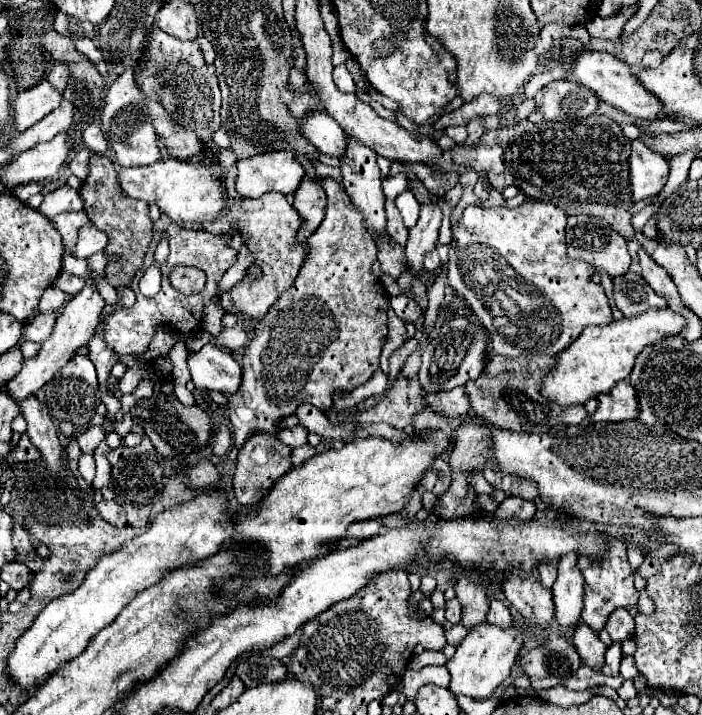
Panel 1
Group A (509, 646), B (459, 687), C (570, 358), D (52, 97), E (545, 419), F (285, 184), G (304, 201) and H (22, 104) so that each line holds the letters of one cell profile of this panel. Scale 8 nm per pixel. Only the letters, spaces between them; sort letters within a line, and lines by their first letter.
A B
C
D H
E
F
G

